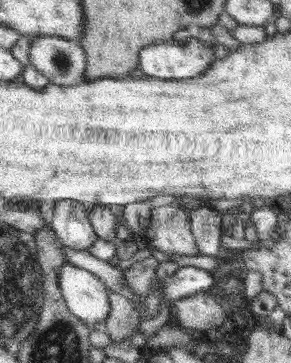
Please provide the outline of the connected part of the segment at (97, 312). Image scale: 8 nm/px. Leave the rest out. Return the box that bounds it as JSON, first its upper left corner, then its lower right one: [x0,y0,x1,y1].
[58,263,111,329]

